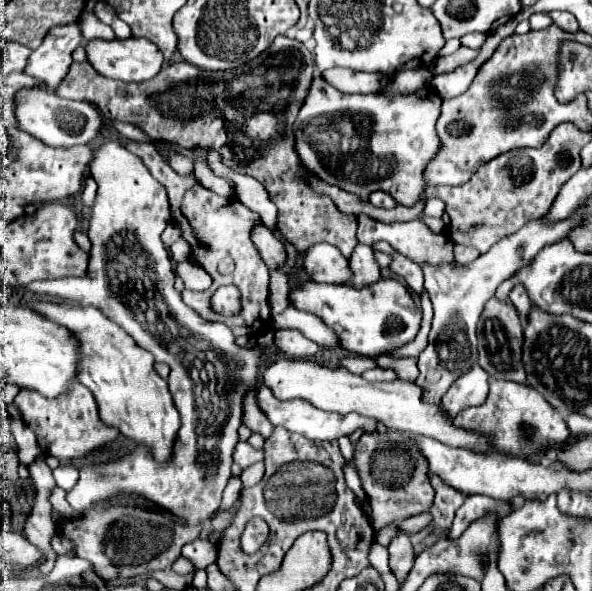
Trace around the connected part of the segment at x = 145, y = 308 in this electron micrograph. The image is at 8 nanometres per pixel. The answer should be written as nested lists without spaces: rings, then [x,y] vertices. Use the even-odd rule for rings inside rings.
[[[110,141],[94,151],[94,157],[88,165],[90,177],[98,183],[96,199],[90,209],[90,227],[88,239],[92,243],[90,249],[90,267],[84,277],[68,277],[54,281],[34,281],[28,289],[34,293],[54,295],[76,305],[94,305],[100,309],[110,321],[118,323],[130,337],[146,351],[150,351],[156,361],[170,365],[168,387],[172,393],[172,401],[180,413],[180,429],[172,445],[172,457],[168,461],[156,461],[152,451],[146,445],[134,445],[130,453],[110,459],[106,463],[84,463],[78,465],[80,479],[66,493],[66,501],[78,513],[88,513],[94,505],[102,501],[110,501],[118,495],[138,495],[146,501],[156,503],[164,511],[184,519],[186,525],[204,525],[220,511],[222,491],[230,479],[232,467],[232,451],[238,443],[238,427],[242,417],[242,397],[246,389],[256,387],[258,381],[258,365],[260,351],[238,347],[234,343],[232,331],[222,323],[210,323],[202,319],[196,311],[184,305],[180,293],[174,285],[174,271],[164,243],[160,241],[160,233],[170,223],[170,203],[168,193],[162,183],[158,183],[140,157],[134,157],[122,143]],[[240,365],[246,365],[246,375],[238,373]]]

